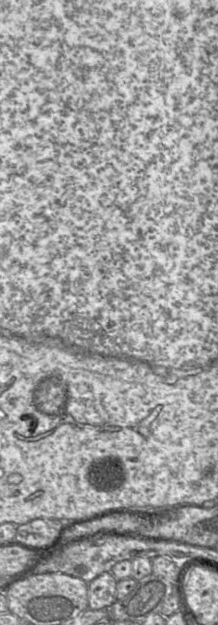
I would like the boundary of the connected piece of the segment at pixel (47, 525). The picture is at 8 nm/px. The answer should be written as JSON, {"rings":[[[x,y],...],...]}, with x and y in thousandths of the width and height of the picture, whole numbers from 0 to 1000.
{"rings":[[[161,830],[78,842],[73,864],[161,880],[220,882],[266,874],[294,861],[298,848],[330,842],[252,830]]]}

